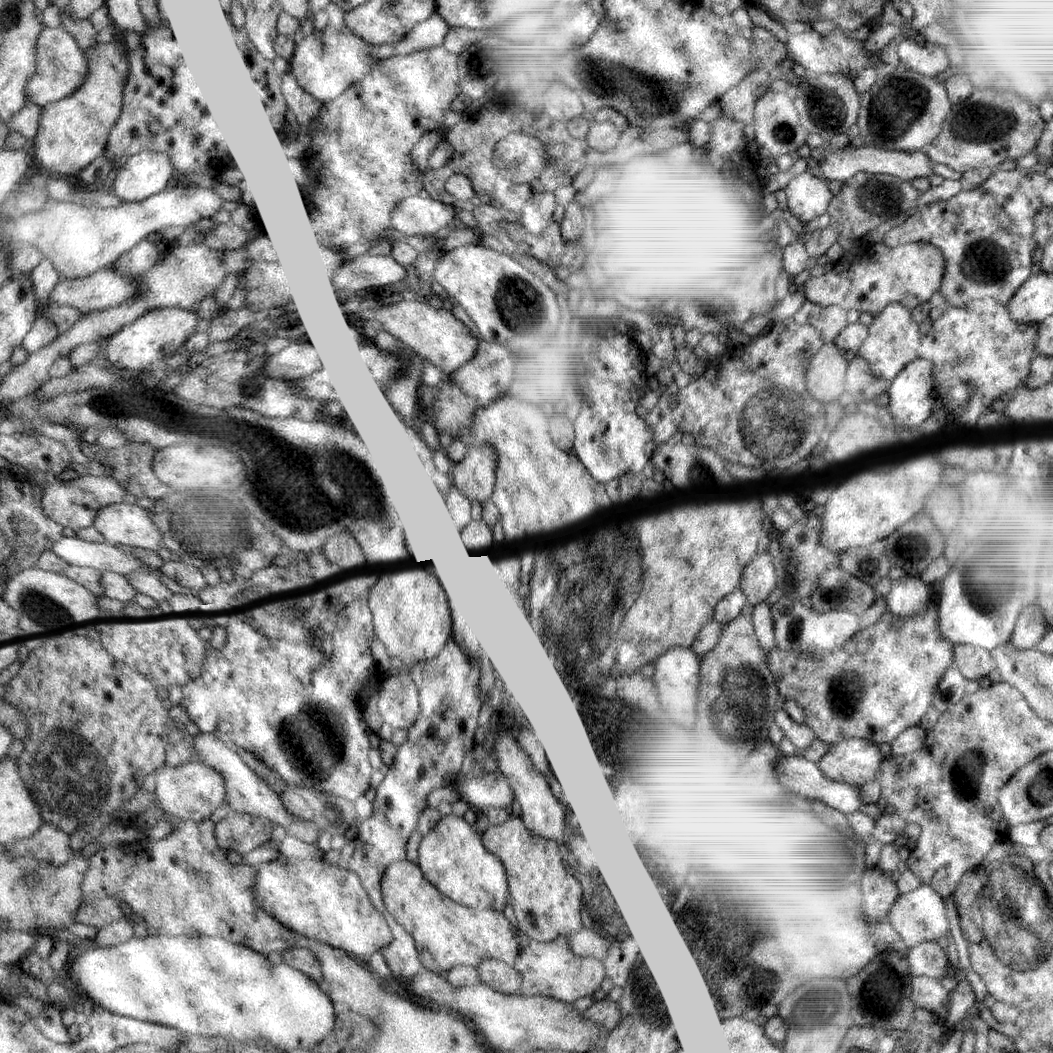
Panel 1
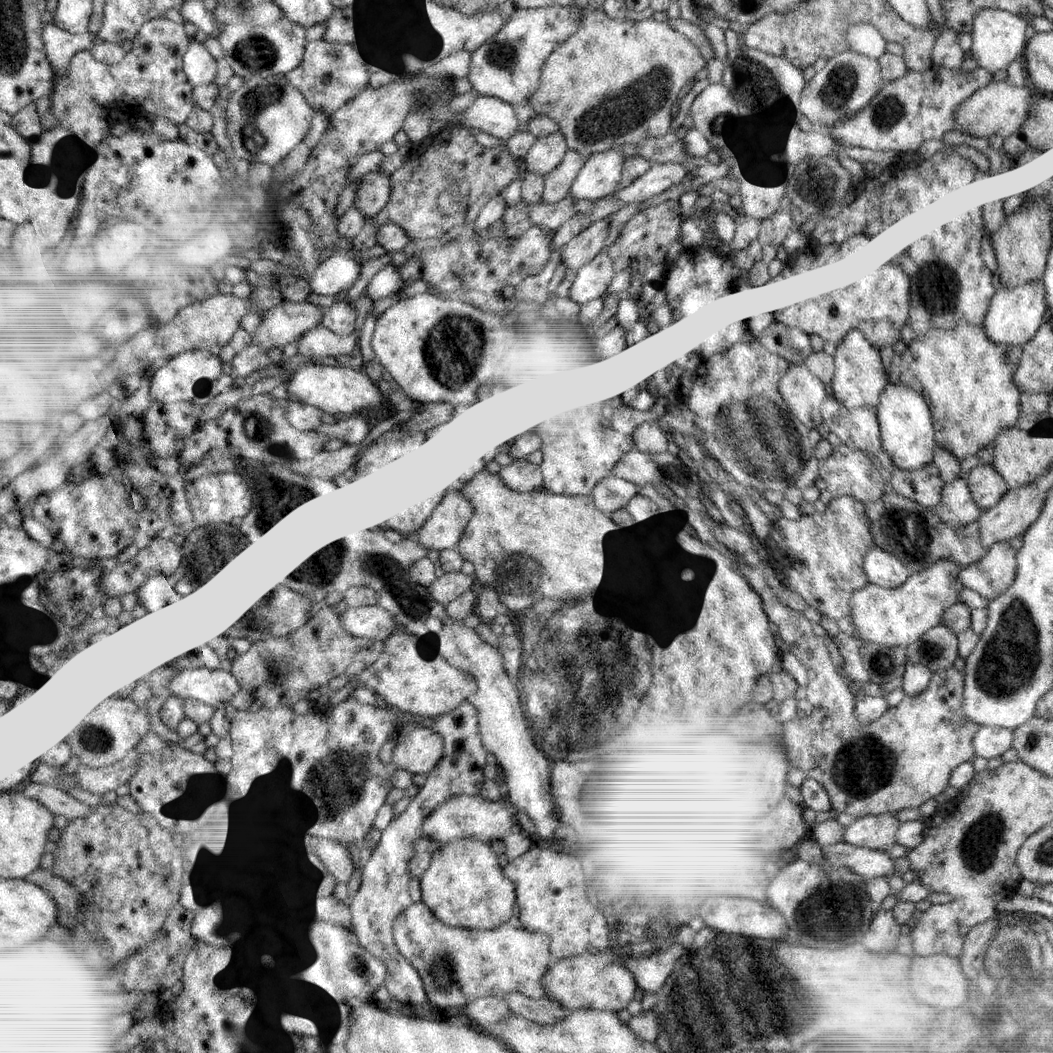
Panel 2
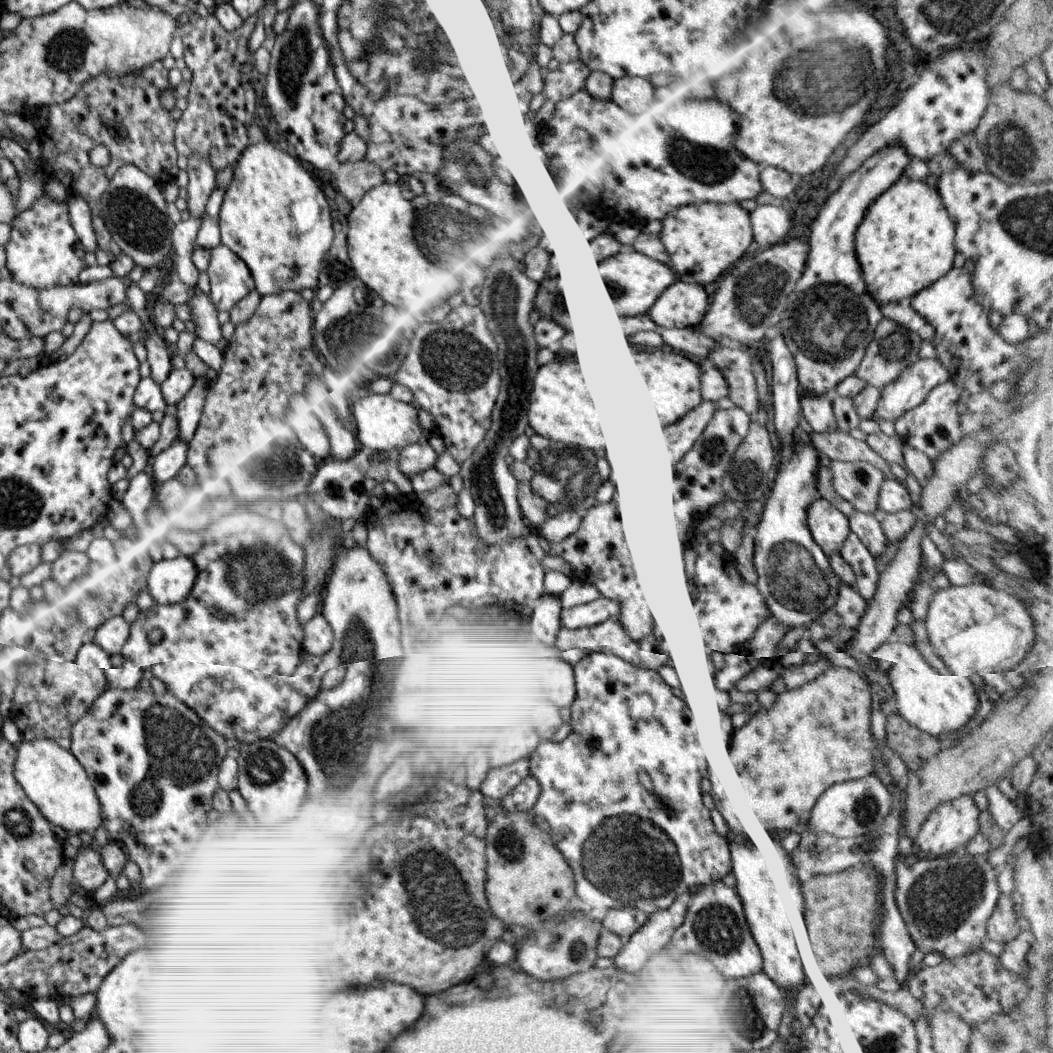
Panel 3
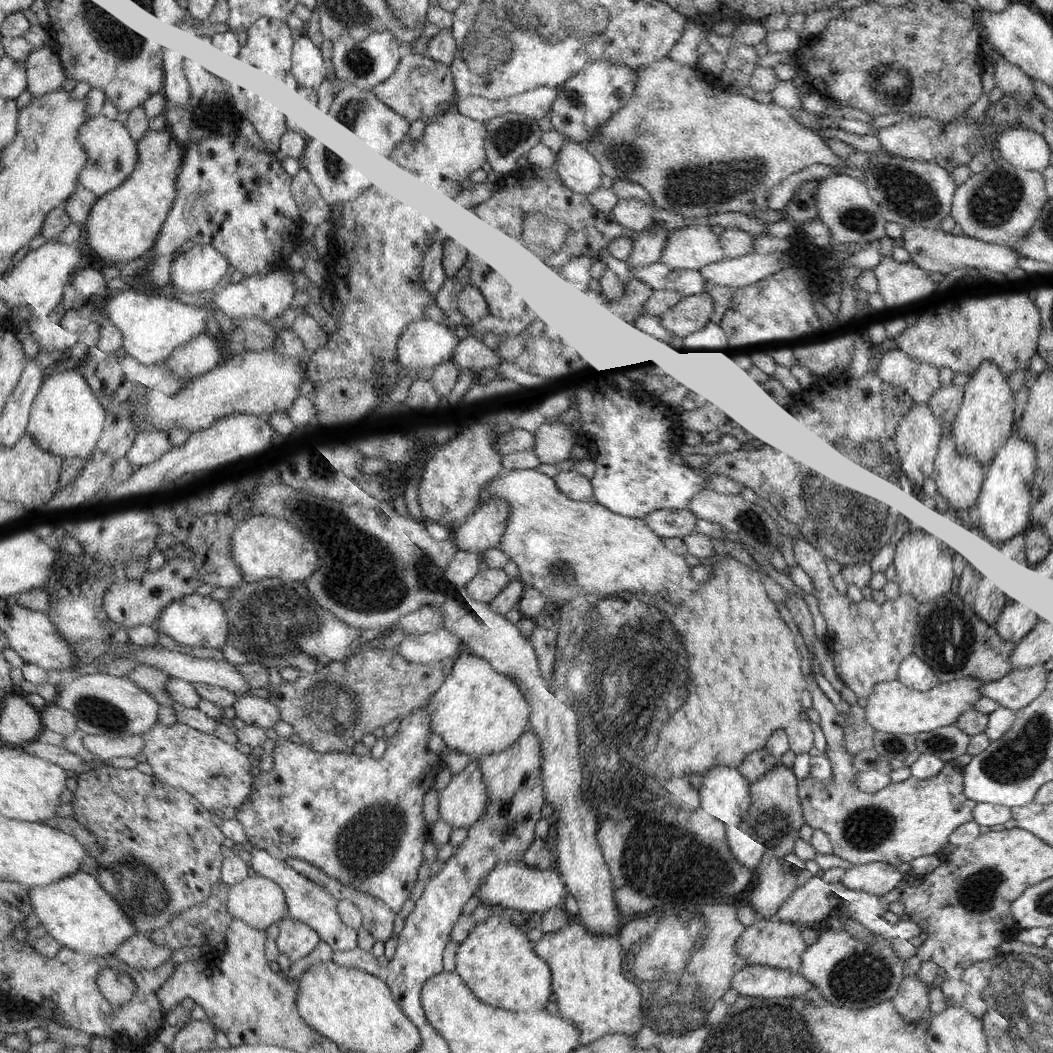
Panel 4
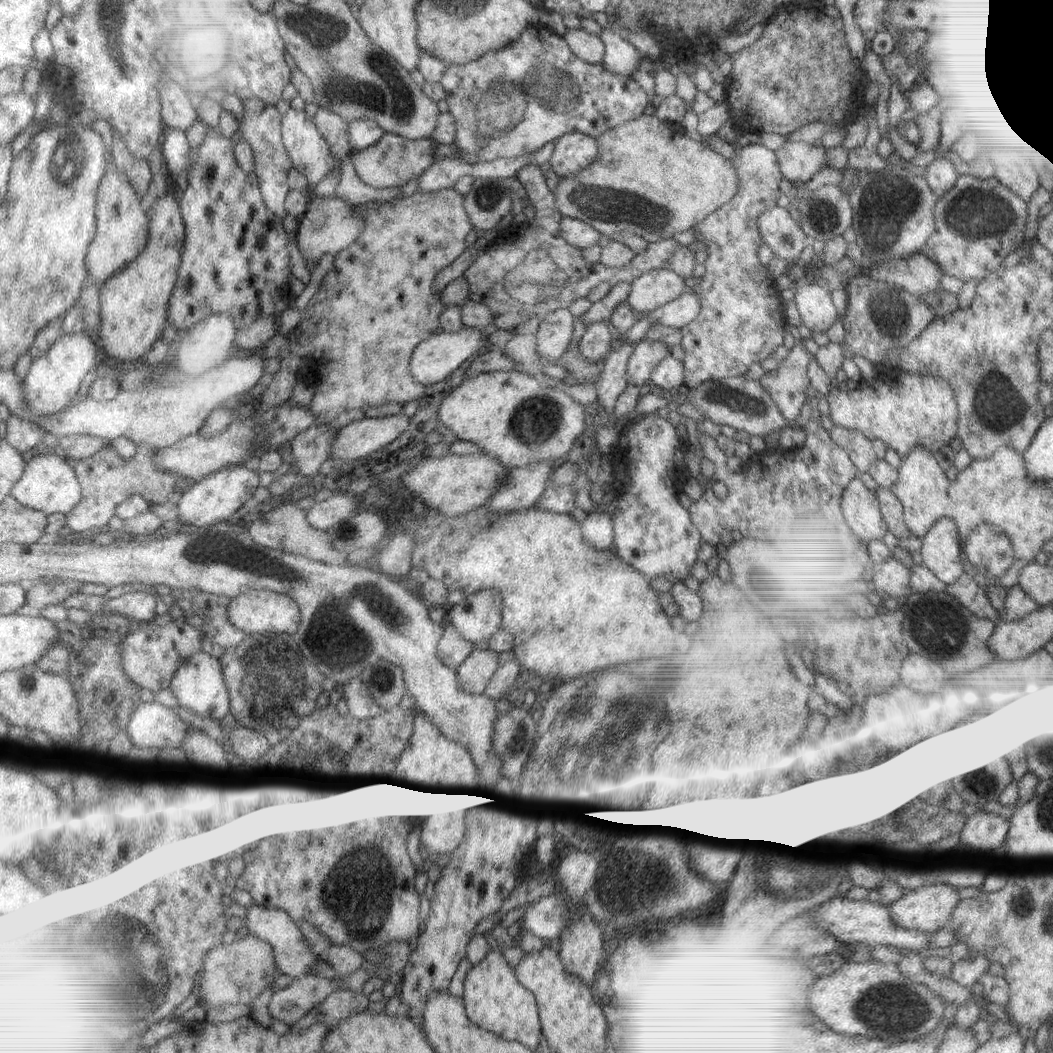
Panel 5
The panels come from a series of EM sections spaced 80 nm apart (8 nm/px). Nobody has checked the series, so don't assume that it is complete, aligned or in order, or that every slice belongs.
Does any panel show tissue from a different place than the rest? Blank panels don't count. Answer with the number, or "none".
3

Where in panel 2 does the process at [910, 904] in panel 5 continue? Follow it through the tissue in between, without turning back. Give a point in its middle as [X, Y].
[872, 831]

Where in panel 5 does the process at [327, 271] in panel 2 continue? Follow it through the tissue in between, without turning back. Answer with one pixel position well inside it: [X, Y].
[437, 358]

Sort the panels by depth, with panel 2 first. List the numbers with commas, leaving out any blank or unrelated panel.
2, 4, 1, 5

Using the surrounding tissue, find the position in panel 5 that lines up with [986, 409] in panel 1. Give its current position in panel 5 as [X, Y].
[1023, 563]

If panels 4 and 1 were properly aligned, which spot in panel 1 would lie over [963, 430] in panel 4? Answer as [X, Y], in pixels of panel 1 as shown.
[868, 353]

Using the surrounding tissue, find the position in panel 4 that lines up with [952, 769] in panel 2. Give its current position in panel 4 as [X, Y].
[956, 831]

